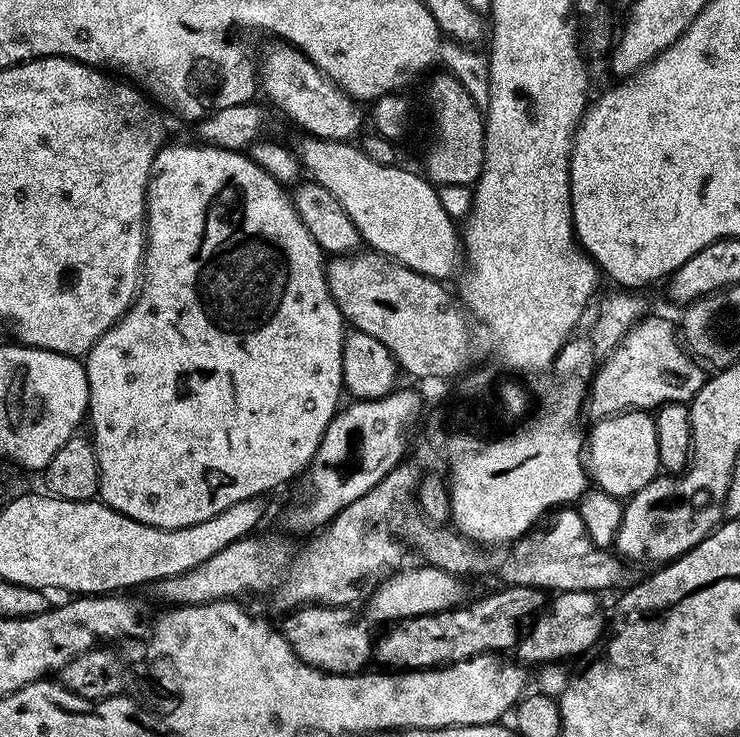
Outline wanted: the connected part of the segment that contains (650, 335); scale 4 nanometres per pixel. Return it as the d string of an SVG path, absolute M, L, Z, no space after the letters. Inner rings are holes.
M648 314L640 318L613 346L601 368L595 369L589 383L586 412L592 416L591 419L604 419L629 410L655 410L666 403L689 403L705 382L705 372L692 370L693 361L684 359L685 351L674 342L669 324L658 316Z

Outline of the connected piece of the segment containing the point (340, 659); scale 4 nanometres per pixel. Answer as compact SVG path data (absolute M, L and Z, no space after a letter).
M305 606L295 609L282 623L284 636L290 646L306 662L323 672L337 672L340 676L363 672L374 656L374 635L368 629L369 621L359 616L355 607L325 608Z

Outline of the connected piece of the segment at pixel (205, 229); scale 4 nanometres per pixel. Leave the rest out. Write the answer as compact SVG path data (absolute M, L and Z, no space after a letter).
M168 142L156 153L155 172L146 189L146 239L136 298L131 308L100 335L100 341L86 353L83 361L88 379L86 416L90 424L92 420L90 439L100 471L99 499L126 518L160 528L206 522L234 503L261 497L271 488L294 479L299 472L301 475L312 461L326 426L338 411L344 386L346 321L325 280L322 251L300 220L293 201L285 195L281 185L243 151L195 143Z

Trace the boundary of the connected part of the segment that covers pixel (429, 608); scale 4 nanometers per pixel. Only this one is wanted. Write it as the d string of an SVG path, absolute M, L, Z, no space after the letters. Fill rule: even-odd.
M404 566L381 579L366 604L366 608L372 611L371 619L373 621L375 621L374 619L392 620L388 622L413 620L435 612L450 612L465 603L463 584L465 581L459 575L448 573L444 569L421 567L408 568L408 566Z

